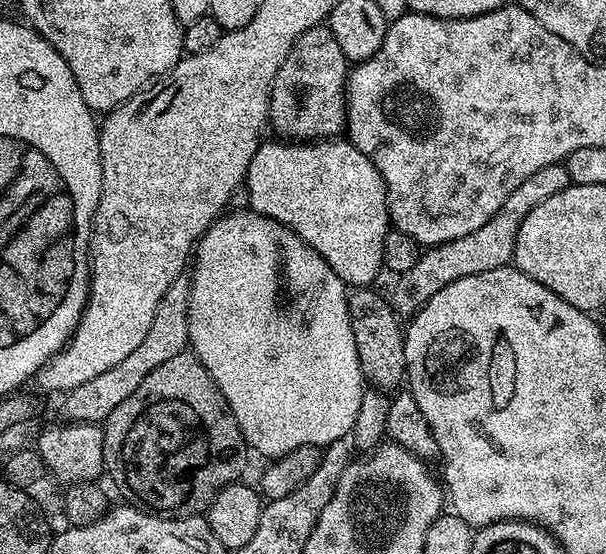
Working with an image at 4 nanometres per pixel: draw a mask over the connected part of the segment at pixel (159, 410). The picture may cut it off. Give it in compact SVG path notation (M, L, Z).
M191 350L174 354L158 370L146 374L146 382L114 410L102 425L104 429L104 467L107 475L120 480L125 501L139 502L161 516L199 516L207 513L214 498L227 484L241 479L250 449L242 430L226 402L222 390L210 378L206 366Z

